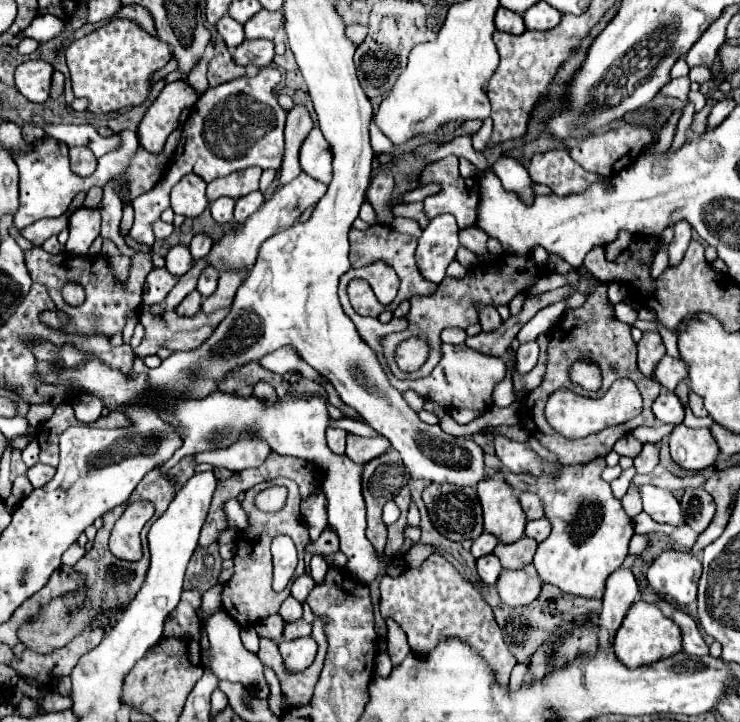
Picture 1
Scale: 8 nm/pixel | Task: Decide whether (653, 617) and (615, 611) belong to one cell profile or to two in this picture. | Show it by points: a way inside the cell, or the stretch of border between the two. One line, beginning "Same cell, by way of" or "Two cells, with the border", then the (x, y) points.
Two cells, with the border (611, 642), (619, 626), (623, 623), (629, 608), (639, 598)

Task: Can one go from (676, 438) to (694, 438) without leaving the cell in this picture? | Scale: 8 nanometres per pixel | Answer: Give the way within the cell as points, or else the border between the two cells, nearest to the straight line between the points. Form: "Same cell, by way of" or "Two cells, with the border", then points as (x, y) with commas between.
Same cell, by way of (685, 441)

